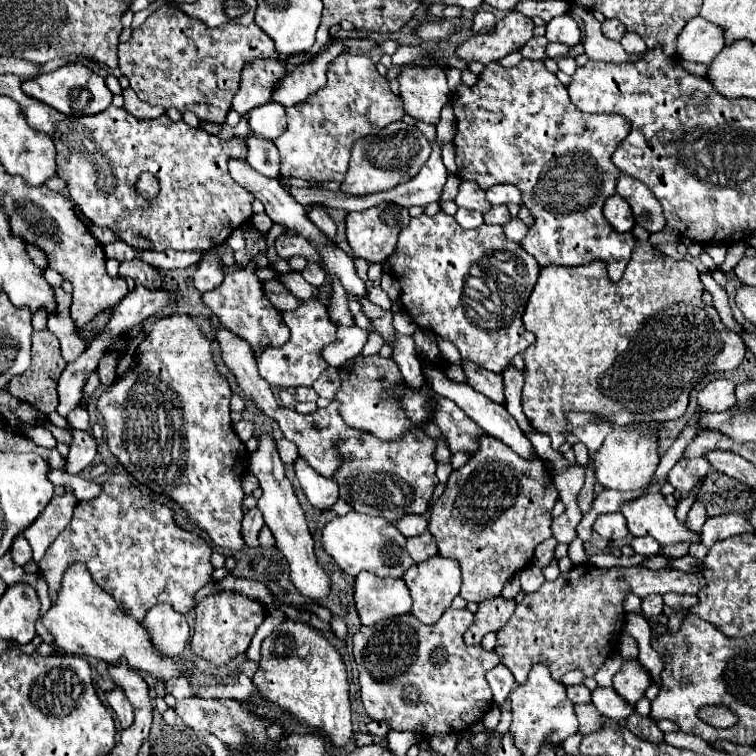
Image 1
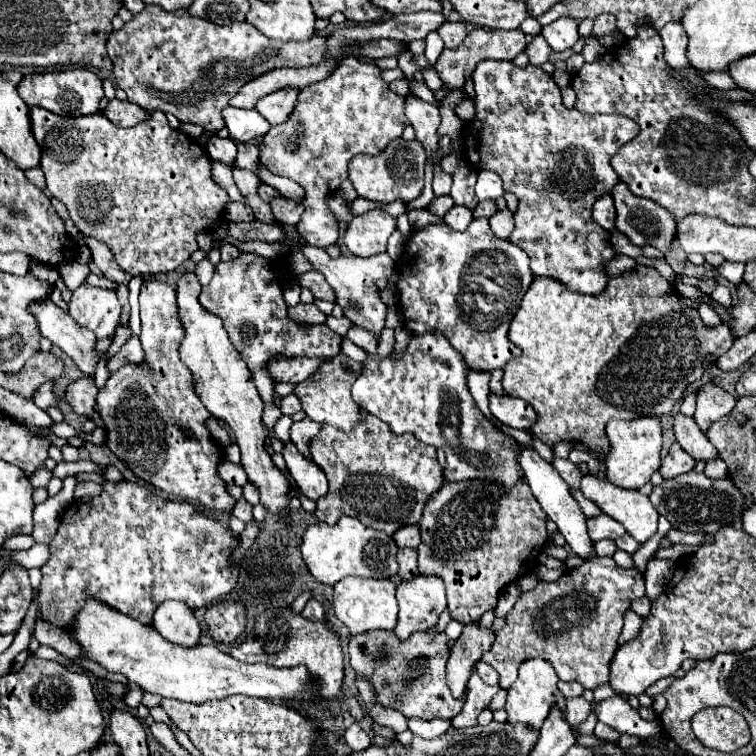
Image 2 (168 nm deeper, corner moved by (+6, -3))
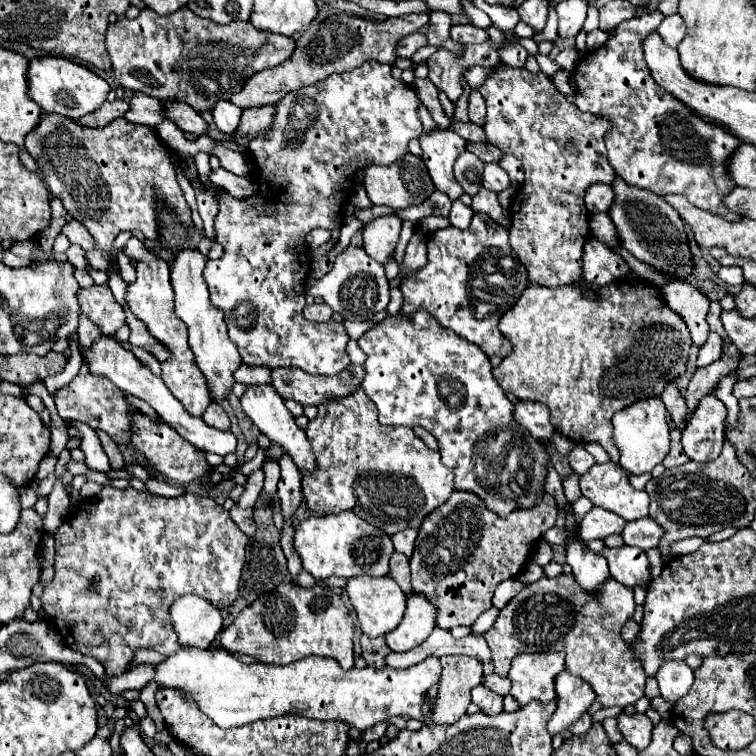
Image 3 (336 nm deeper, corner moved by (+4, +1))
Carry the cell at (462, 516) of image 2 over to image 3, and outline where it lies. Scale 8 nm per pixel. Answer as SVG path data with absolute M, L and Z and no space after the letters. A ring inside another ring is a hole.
M454 490L452 496L440 508L436 508L424 518L418 540L416 540L416 552L410 558L412 588L414 592L428 596L436 604L438 608L436 626L446 628L446 630L454 626L472 626L480 614L492 608L492 596L494 596L496 586L520 574L520 570L530 560L538 544L536 540L540 540L546 534L546 530L554 526L556 516L558 516L556 500L546 492L536 506L528 510L514 510L502 518L494 514L492 510L488 510L484 500L480 496L474 496L474 492Z

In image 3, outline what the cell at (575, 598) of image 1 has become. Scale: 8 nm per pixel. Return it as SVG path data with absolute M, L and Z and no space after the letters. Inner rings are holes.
M574 574L556 578L540 578L524 586L500 612L494 626L486 632L486 642L492 650L492 660L498 676L506 676L514 656L522 652L566 652L566 670L586 680L602 708L628 706L644 696L644 670L628 652L620 631L622 624L634 614L634 590L614 578L600 584L596 592L584 590ZM522 616L522 638L516 628L516 618Z

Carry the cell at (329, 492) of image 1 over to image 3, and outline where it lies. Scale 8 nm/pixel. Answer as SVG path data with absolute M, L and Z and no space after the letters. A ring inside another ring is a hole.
M270 384L250 386L246 390L246 394L240 398L240 404L242 404L244 412L252 418L252 422L260 428L260 432L266 434L272 442L278 442L288 452L288 456L294 460L294 464L298 466L298 470L302 470L302 472L314 472L314 468L316 468L316 456L314 456L314 452L310 448L306 432L296 426L294 416L284 406L282 396Z

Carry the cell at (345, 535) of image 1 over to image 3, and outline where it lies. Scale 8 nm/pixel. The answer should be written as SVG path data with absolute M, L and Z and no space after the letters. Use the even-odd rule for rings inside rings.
M340 512L330 516L310 516L300 522L294 532L294 548L302 558L302 566L316 580L328 576L352 578L360 574L386 576L390 572L390 556L394 552L392 540L380 528L364 522L354 512Z

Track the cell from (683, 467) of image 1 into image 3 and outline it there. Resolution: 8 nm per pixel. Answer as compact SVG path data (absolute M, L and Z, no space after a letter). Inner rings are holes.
M672 430L670 432L670 452L668 452L668 456L664 458L664 466L666 468L674 468L674 466L682 466L684 462L688 462L690 458L686 456L686 452L684 452L684 448L682 448L682 444L680 444L680 432L678 430Z

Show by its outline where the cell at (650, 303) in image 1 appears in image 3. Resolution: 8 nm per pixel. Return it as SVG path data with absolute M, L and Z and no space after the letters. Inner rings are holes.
M630 278L630 280L618 280L618 282L612 282L610 286L594 286L594 284L588 284L588 282L582 282L584 288L590 288L598 294L598 298L590 300L586 298L584 290L580 286L564 286L564 288L548 288L548 286L542 286L542 284L528 284L528 288L524 290L524 294L520 296L520 300L502 316L500 320L500 332L512 342L514 350L510 356L506 356L502 360L502 364L494 370L494 378L496 382L502 386L504 392L512 392L518 400L534 400L534 402L542 402L550 408L550 422L554 426L556 432L564 434L566 438L574 440L574 442L598 442L604 446L604 450L610 454L612 462L619 462L620 453L618 448L612 442L612 416L626 408L628 404L634 404L638 400L644 400L644 398L654 398L654 396L660 396L662 390L670 384L670 382L676 382L678 378L684 376L686 372L686 366L688 366L688 356L690 356L690 348L692 348L692 338L690 338L690 330L686 326L686 322L682 320L680 314L676 314L674 310L668 308L668 304L664 302L662 298L662 292L660 288L656 288L654 284L648 284L644 280L638 280L638 278Z

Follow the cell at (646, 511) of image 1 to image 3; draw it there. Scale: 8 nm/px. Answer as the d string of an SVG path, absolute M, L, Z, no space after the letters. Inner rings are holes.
M614 462L594 464L590 472L580 476L580 490L592 500L594 506L616 512L624 520L648 516L648 494L632 488L628 474Z

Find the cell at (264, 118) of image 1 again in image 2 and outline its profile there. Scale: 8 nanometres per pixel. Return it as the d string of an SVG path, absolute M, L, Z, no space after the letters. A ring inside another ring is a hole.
M226 106L222 116L226 120L226 128L230 130L230 140L234 140L236 144L260 138L270 130L270 124L262 116L258 116L256 110Z

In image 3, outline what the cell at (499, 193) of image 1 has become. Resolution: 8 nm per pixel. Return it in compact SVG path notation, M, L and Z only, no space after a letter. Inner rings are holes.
M492 162L492 164L484 166L482 186L492 190L492 192L500 192L500 190L506 190L510 186L510 180L508 180L508 174L496 162Z

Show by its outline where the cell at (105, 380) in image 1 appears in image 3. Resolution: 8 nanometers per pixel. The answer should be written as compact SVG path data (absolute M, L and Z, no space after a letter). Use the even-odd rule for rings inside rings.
M128 306L123 308L126 315L126 322L130 326L130 340L128 340L130 346L144 348L154 358L158 358L160 362L164 362L168 358L168 352L164 352L164 348L160 348L160 342L156 342L156 340L152 340L152 336L148 336L148 330L144 328L144 324L140 324L140 320L132 314Z

